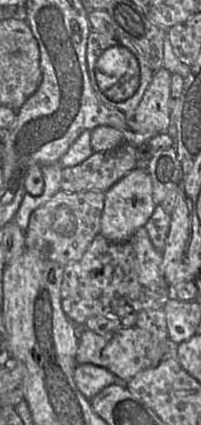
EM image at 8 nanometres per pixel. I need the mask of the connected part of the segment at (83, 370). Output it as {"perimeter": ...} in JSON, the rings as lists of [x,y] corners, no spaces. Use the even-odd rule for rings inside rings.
{"perimeter":[[[85,363],[77,365],[74,371],[74,382],[80,392],[91,400],[103,388],[120,381],[107,369]]]}

